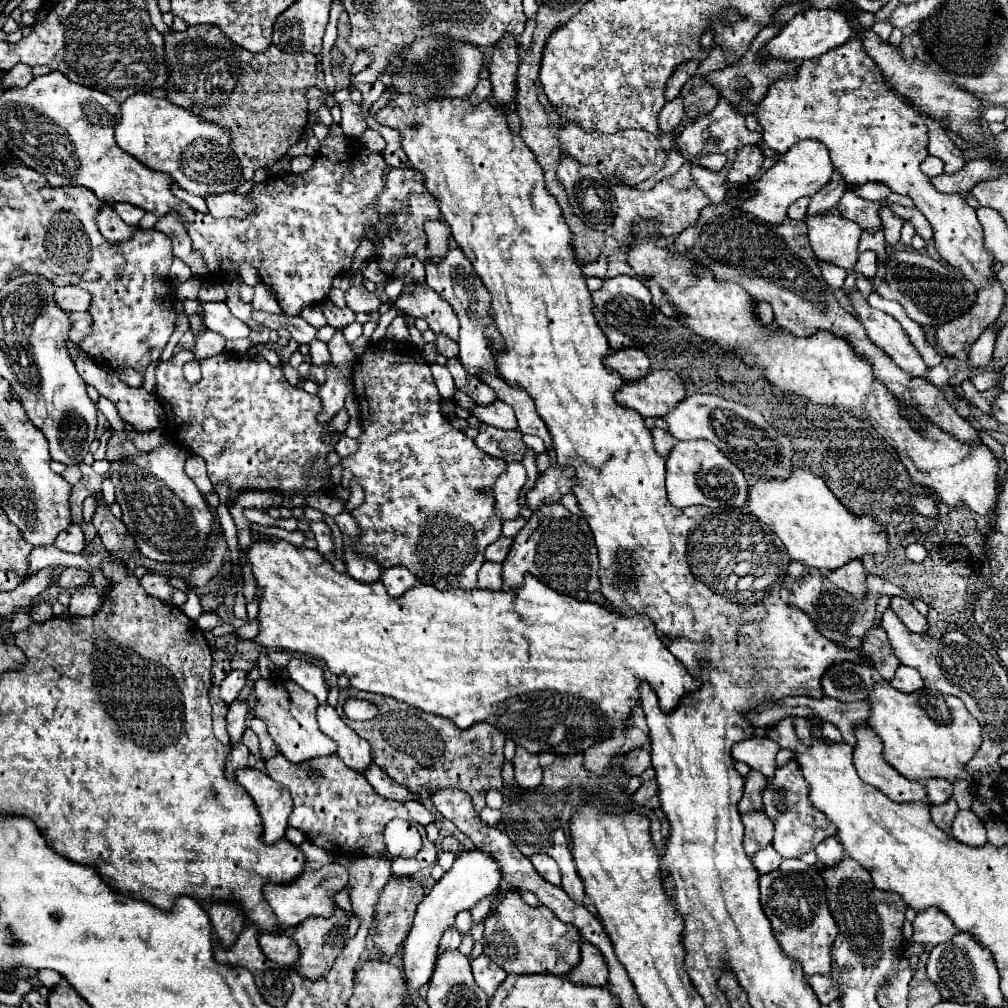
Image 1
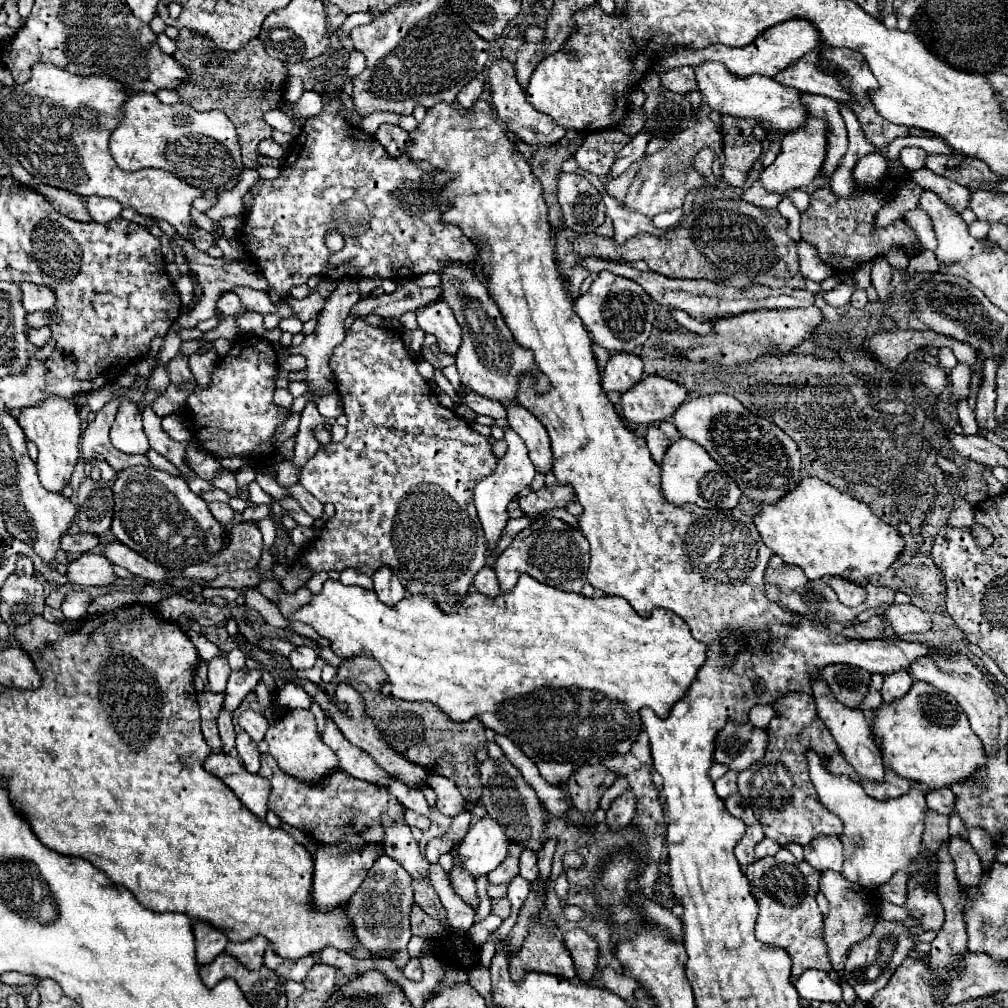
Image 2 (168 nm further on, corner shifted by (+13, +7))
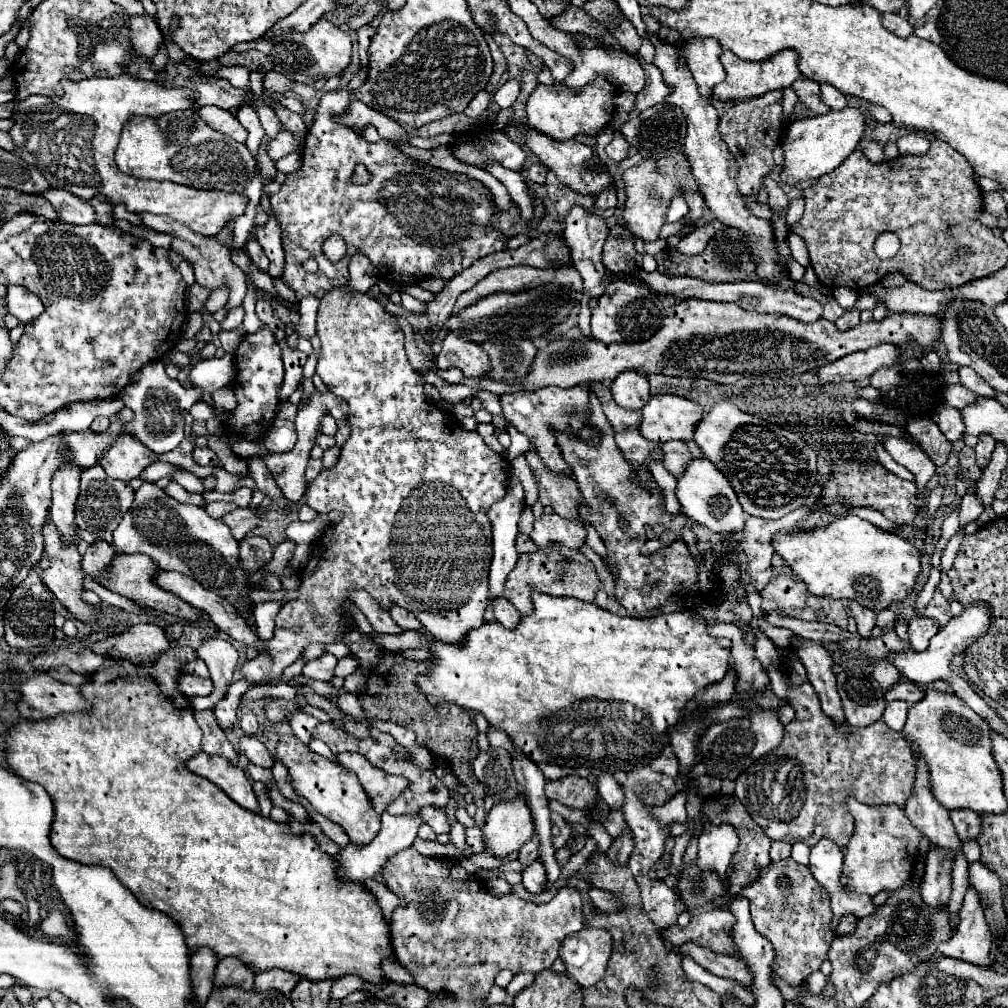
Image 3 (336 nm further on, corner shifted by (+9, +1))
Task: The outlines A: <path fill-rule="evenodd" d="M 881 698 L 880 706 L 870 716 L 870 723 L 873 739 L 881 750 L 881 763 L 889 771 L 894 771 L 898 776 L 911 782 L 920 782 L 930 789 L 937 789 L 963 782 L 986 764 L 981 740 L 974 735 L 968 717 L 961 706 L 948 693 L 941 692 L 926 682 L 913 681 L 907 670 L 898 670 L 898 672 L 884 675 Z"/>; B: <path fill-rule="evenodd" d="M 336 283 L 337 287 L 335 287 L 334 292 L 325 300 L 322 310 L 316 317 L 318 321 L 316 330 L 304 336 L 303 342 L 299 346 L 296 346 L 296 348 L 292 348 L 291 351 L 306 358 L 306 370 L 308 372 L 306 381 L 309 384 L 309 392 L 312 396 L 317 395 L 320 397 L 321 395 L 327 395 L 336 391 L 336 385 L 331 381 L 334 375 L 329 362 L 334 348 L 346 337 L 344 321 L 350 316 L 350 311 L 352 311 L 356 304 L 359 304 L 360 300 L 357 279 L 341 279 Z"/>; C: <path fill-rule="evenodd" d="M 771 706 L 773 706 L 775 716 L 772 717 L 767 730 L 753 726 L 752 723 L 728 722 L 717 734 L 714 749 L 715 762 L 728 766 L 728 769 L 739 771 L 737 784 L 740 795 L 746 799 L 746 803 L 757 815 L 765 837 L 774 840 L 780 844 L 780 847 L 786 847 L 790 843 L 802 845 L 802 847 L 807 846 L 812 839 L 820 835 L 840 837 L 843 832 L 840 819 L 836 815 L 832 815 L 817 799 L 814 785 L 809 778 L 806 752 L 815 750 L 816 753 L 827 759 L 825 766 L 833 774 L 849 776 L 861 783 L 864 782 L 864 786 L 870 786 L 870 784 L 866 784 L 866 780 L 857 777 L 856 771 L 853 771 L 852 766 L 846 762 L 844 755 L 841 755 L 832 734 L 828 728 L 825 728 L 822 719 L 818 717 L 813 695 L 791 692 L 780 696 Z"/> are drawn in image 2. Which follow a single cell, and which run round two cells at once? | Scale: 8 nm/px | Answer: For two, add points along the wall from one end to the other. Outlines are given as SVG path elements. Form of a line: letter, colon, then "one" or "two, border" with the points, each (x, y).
A: two, border (913, 681), (912, 685), (902, 695), (896, 696), (891, 700), (882, 701)
B: one
C: two, border (767, 730), (767, 744), (761, 759), (739, 771)

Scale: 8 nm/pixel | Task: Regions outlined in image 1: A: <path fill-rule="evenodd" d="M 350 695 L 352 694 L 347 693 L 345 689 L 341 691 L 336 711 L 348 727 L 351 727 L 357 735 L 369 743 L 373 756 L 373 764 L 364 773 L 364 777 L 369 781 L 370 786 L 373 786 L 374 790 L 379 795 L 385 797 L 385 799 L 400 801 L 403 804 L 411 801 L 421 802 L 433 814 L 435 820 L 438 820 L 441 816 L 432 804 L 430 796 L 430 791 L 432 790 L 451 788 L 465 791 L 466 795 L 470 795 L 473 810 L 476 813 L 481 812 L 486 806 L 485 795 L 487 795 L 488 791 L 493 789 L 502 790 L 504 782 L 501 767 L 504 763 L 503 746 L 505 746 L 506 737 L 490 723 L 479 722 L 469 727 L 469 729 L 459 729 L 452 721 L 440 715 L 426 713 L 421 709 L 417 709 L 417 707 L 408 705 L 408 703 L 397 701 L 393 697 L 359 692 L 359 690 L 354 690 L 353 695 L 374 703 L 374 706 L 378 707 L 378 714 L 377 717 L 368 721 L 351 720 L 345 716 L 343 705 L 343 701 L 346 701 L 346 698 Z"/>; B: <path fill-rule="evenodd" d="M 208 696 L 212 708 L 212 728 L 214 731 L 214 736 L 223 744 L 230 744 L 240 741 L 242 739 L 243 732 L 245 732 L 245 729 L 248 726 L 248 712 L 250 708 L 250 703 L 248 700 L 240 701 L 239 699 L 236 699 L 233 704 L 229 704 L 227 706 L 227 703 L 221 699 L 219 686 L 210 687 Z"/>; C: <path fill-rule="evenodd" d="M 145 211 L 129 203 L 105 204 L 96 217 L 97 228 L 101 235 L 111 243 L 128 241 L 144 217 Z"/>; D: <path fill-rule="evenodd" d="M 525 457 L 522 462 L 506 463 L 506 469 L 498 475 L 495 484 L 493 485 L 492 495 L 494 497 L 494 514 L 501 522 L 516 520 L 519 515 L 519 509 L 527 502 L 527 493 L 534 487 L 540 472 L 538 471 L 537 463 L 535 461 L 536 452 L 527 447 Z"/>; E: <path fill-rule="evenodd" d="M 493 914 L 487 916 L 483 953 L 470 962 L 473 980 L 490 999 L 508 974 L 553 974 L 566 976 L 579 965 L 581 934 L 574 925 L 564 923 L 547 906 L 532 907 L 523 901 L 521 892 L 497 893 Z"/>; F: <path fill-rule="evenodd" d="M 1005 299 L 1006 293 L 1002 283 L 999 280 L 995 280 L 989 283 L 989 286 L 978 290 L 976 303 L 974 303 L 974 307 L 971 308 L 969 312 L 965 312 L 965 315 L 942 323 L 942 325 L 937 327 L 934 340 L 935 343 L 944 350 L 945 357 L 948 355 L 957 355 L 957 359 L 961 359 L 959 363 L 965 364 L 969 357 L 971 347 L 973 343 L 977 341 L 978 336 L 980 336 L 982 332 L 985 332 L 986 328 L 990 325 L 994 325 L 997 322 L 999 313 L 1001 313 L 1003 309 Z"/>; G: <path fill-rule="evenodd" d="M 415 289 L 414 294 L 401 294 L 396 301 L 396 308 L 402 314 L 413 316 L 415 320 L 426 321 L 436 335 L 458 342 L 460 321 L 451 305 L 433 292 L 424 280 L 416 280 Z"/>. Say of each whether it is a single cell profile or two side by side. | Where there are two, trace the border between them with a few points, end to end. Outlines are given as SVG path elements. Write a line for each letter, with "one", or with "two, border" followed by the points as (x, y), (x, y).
A: two, border (373, 764), (378, 765), (394, 780), (416, 793), (420, 801)
B: two, border (228, 706), (225, 715), (225, 726), (230, 742)
C: two, border (110, 204), (122, 220), (136, 227)
D: two, border (522, 462), (526, 480), (518, 495), (520, 506)
E: two, border (483, 953), (487, 954), (508, 973)
F: one
G: one

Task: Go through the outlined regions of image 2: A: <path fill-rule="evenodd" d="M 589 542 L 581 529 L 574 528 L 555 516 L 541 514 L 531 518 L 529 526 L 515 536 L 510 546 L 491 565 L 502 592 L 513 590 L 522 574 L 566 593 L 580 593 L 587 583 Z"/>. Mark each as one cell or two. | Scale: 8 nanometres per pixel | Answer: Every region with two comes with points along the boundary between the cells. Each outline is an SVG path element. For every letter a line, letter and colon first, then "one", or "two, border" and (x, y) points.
A: one

